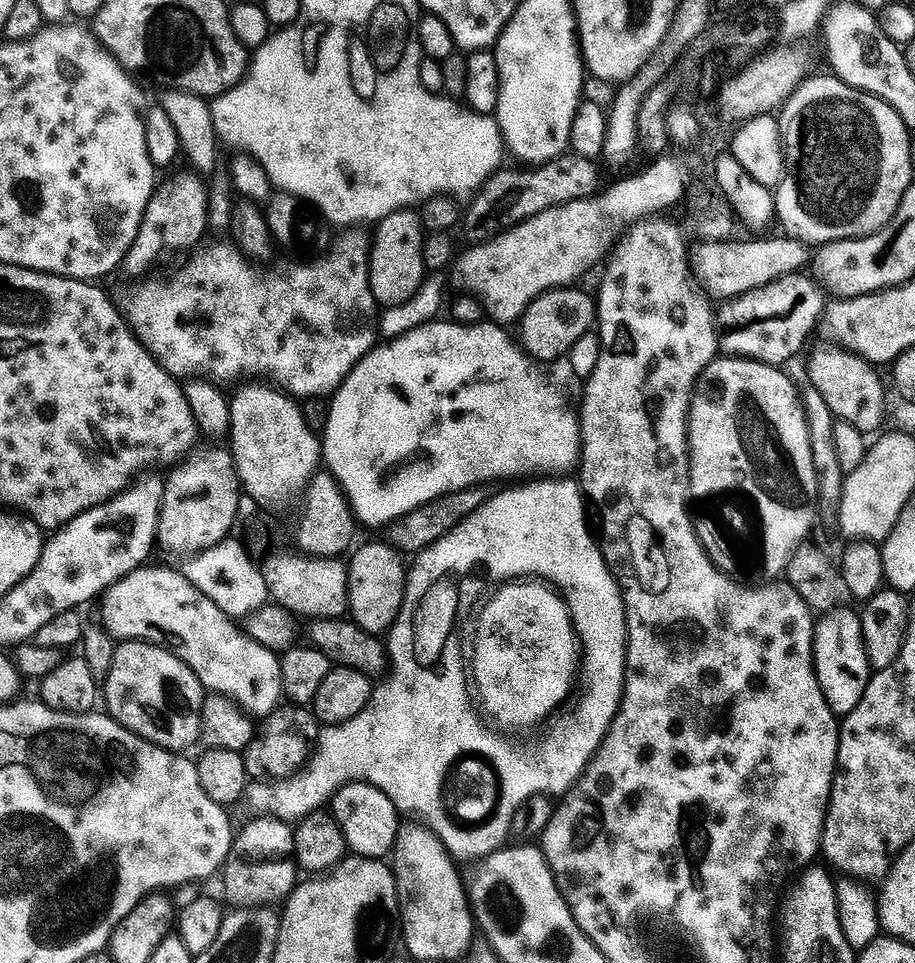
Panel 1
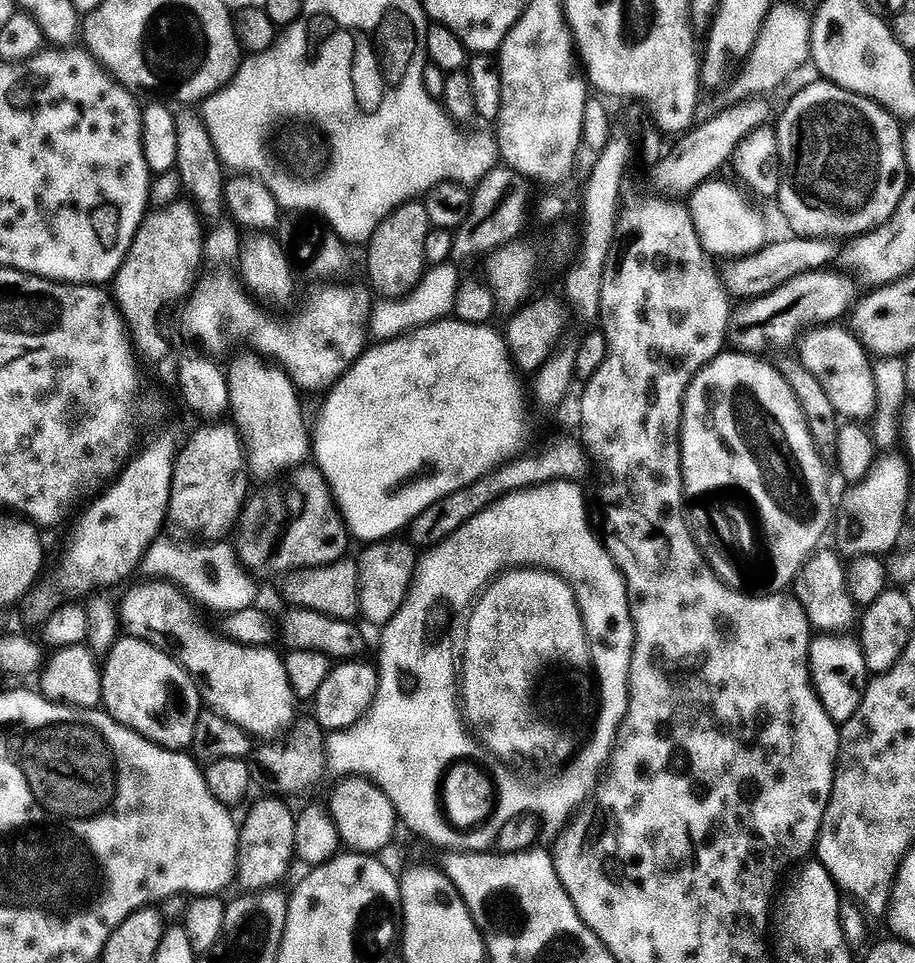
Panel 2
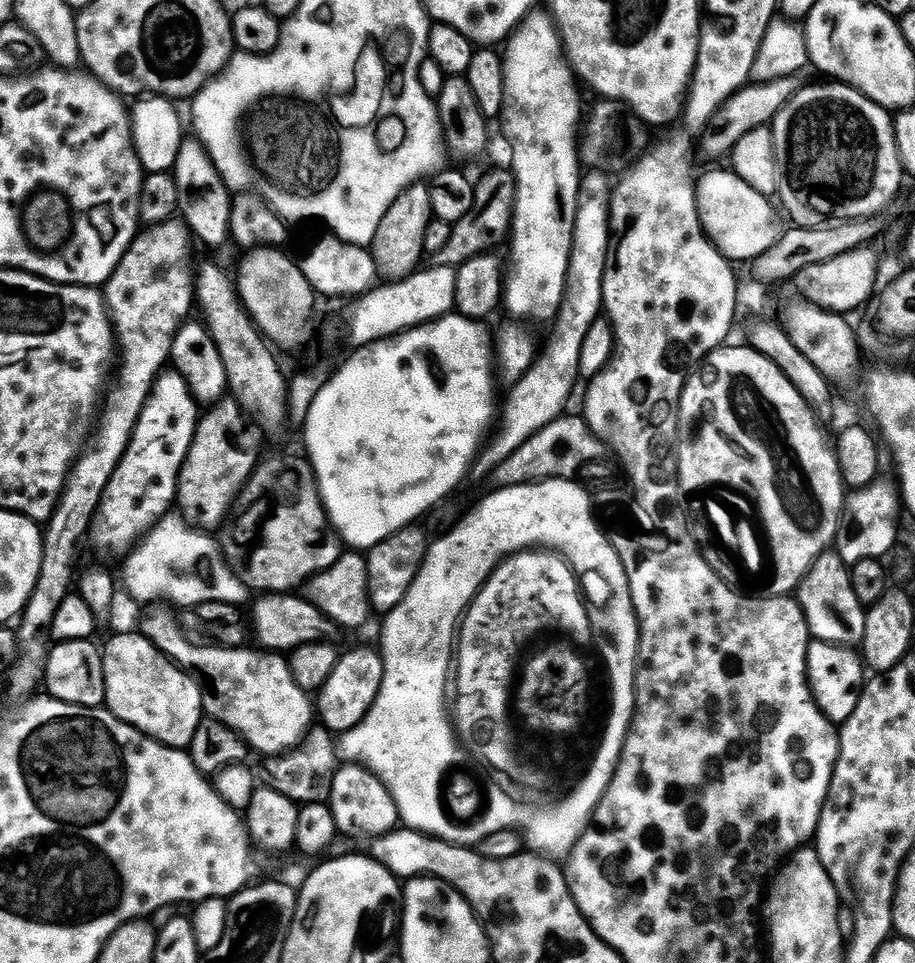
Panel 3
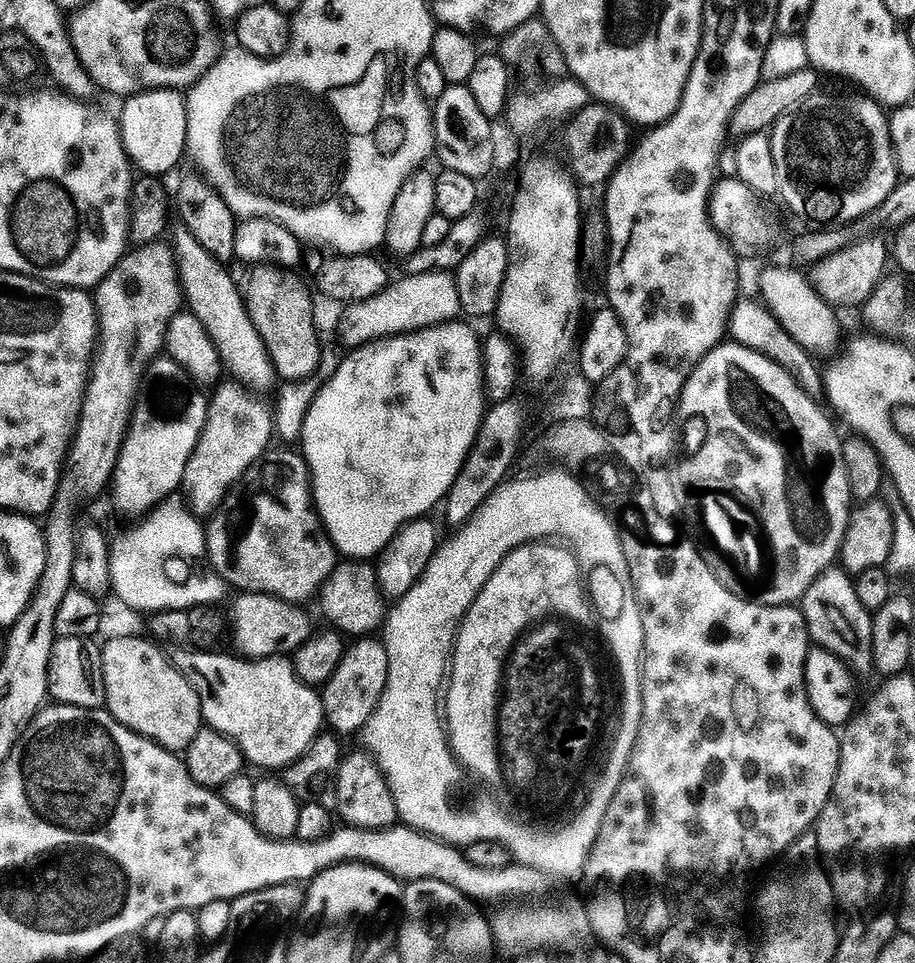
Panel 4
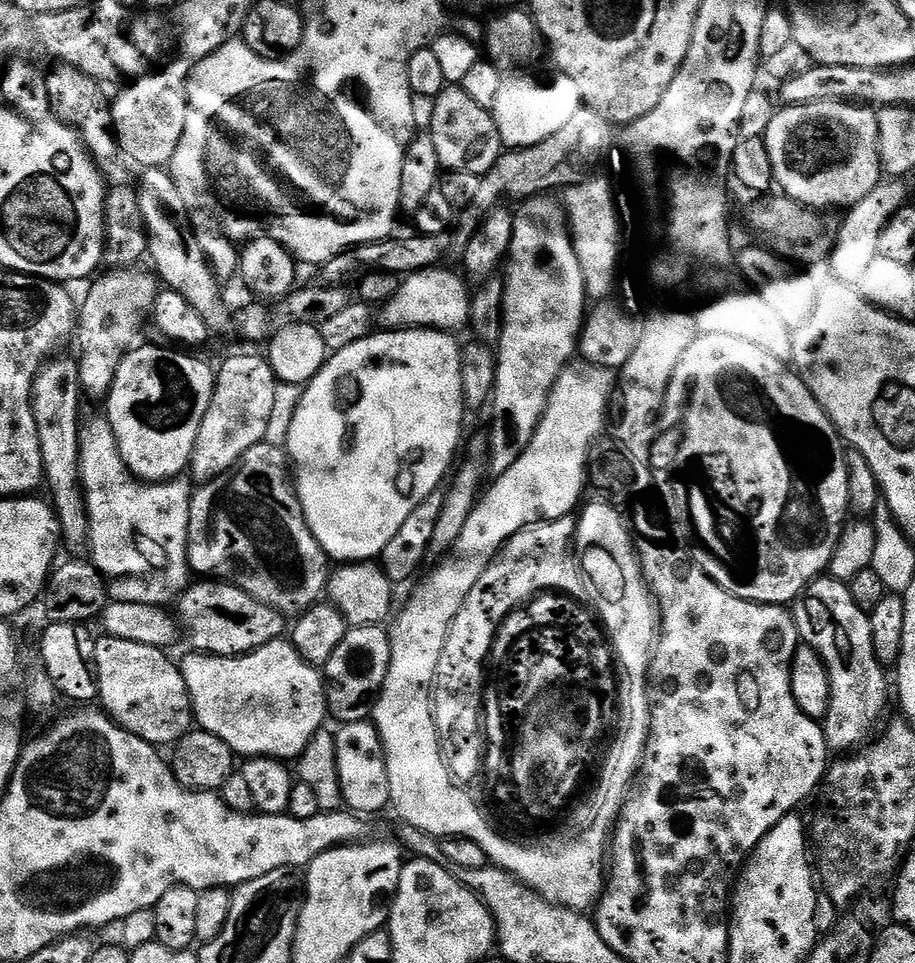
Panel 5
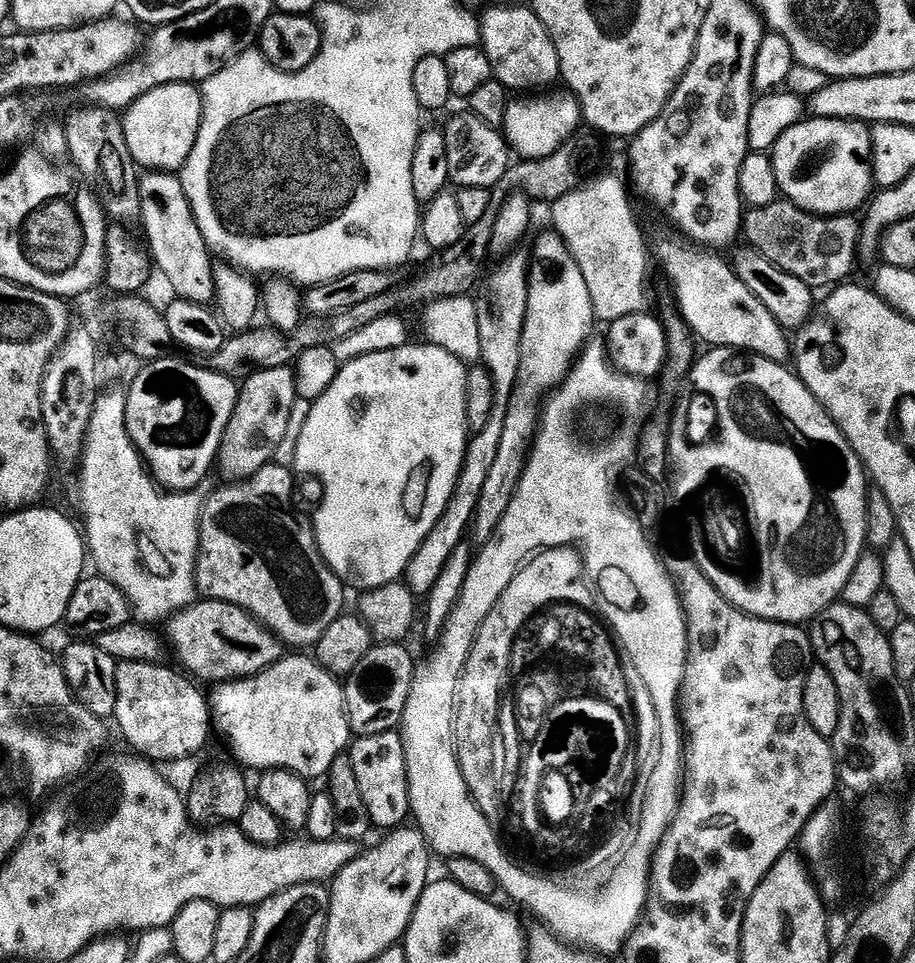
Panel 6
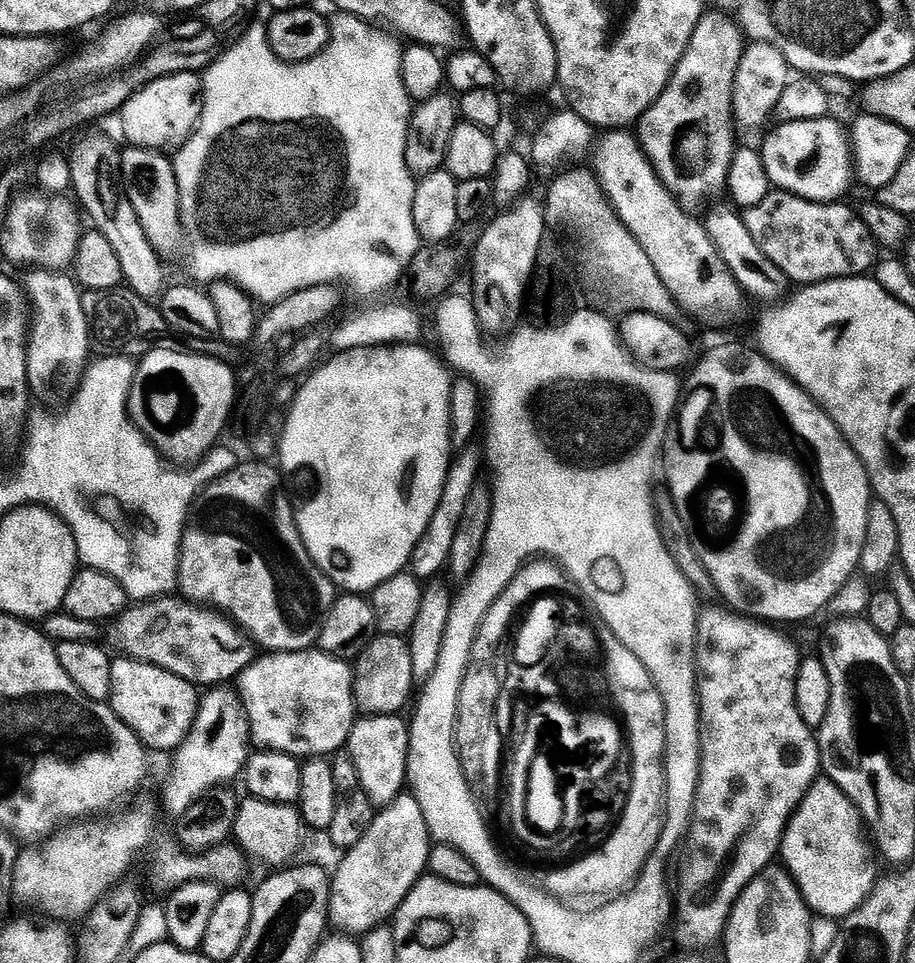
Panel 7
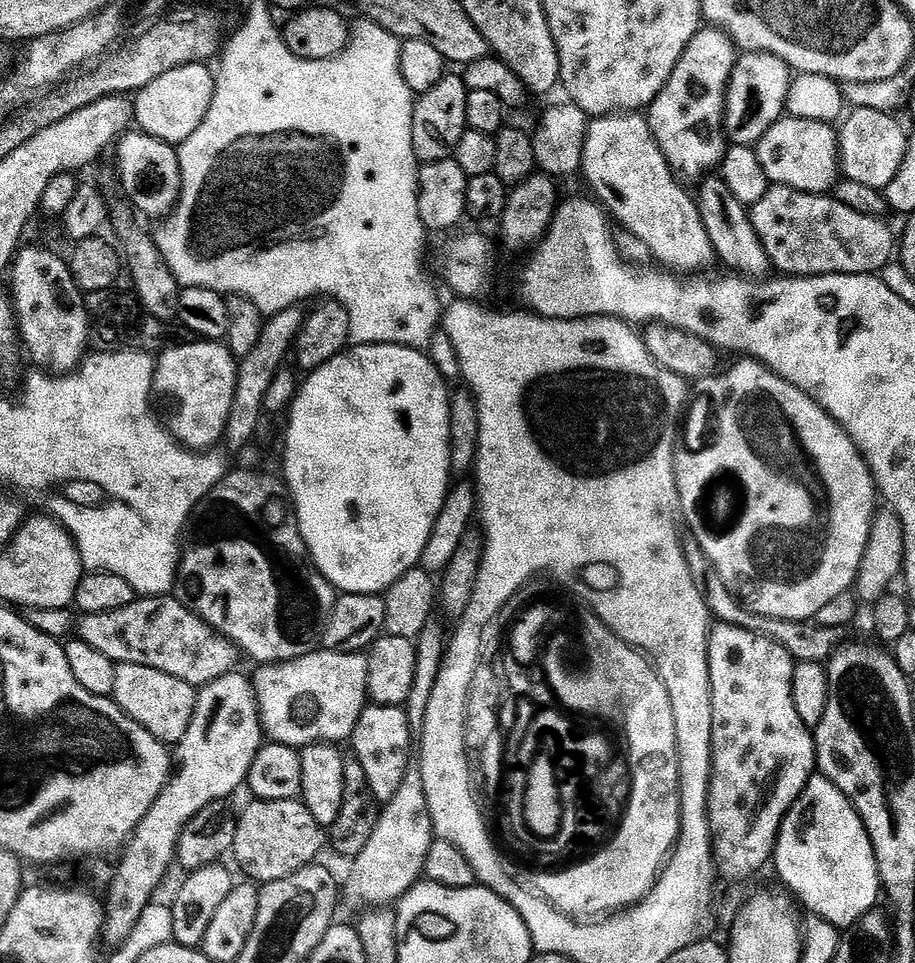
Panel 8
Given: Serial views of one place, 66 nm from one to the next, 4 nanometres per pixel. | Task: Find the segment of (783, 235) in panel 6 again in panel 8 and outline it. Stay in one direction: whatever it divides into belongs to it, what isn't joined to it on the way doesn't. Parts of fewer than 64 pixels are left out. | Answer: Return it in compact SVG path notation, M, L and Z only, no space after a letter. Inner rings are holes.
M784 184L769 187L758 202L751 205L750 215L754 234L766 250L773 269L788 278L798 276L863 276L879 273L894 256L892 232L876 216L867 216L860 208L851 208L836 200L832 194L800 192Z

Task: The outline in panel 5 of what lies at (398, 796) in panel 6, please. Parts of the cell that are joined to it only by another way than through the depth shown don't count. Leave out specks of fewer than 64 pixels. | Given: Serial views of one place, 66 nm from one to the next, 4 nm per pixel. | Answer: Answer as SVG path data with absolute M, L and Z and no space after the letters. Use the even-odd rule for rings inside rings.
M375 723L344 724L335 733L336 765L340 774L340 791L343 803L349 804L364 816L380 816L394 804L392 783L388 777L388 756Z

